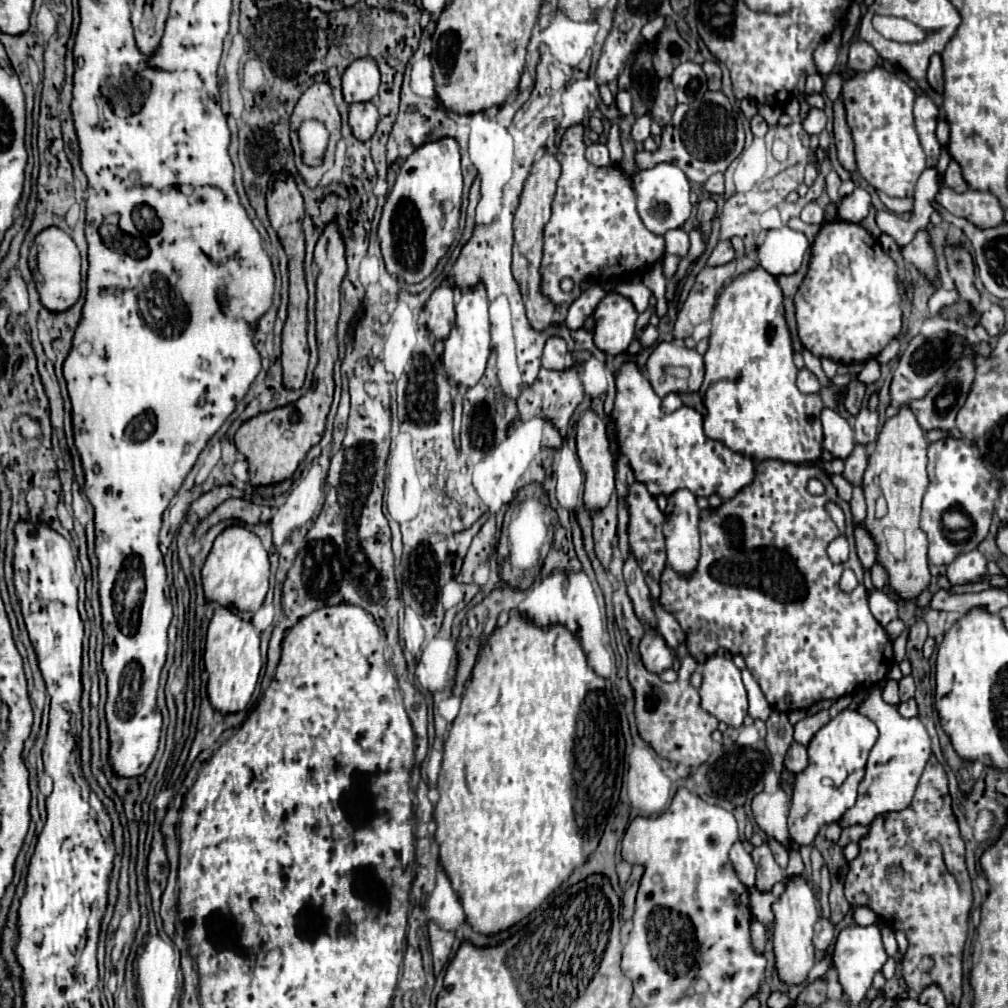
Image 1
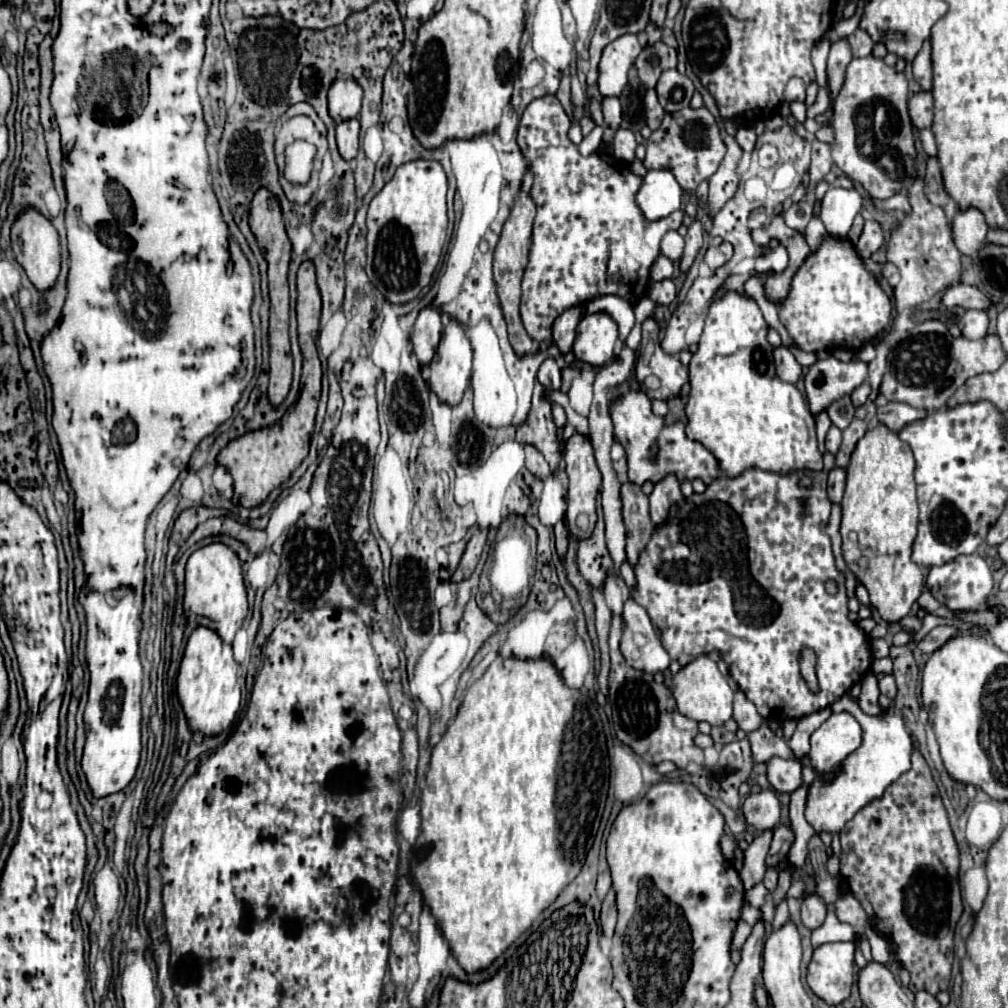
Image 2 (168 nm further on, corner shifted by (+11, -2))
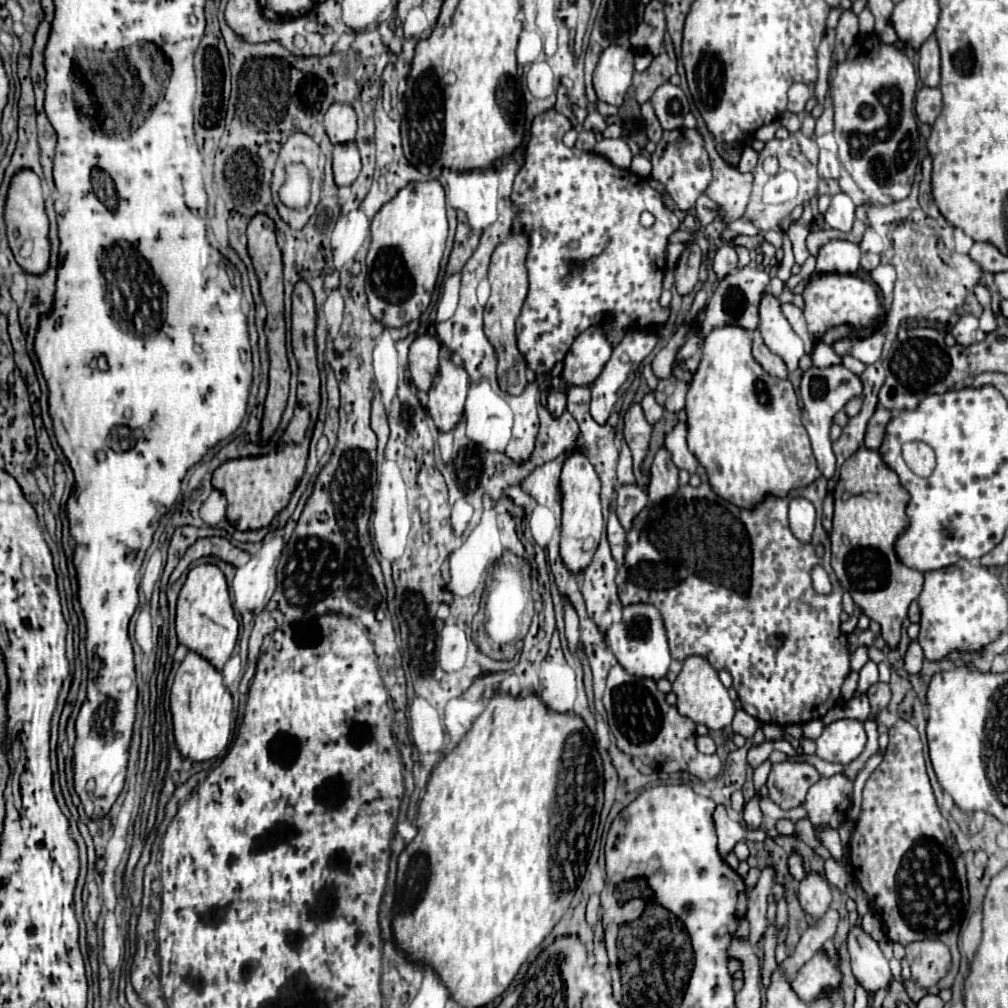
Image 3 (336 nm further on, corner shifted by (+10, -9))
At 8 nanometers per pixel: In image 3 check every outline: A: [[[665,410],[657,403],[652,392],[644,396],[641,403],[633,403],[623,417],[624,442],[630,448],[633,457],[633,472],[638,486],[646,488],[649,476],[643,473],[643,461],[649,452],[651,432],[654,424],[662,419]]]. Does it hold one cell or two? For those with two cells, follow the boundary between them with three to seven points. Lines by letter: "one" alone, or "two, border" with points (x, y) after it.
A: two, border (641, 403), (643, 415), (652, 426)

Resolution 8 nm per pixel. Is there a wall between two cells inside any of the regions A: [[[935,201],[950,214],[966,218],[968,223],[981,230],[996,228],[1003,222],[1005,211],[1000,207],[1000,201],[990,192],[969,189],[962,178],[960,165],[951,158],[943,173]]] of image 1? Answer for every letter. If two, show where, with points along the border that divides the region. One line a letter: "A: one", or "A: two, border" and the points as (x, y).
A: two, border (942, 182), (957, 192), (969, 189)

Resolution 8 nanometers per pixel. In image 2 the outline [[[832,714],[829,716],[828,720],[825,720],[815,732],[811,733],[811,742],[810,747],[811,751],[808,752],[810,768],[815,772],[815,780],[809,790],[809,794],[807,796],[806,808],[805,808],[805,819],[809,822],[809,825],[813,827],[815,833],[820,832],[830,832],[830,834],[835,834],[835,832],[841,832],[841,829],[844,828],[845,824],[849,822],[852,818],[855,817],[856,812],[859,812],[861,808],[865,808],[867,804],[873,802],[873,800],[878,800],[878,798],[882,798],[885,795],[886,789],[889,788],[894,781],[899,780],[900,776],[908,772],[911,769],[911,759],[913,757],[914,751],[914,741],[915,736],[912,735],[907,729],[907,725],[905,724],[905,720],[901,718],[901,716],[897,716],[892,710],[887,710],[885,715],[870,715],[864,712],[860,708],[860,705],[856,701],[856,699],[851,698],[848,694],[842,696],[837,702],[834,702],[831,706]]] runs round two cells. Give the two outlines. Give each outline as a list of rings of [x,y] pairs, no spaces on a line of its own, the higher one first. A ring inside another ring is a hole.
[[[848,694],[842,696],[831,706],[831,711],[846,711],[856,718],[862,729],[862,742],[842,761],[841,772],[830,781],[822,777],[815,780],[807,796],[805,819],[813,827],[815,833],[841,832],[845,824],[855,817],[856,812],[867,804],[885,795],[886,789],[900,776],[911,769],[915,736],[907,729],[905,720],[892,710],[885,715],[870,715],[860,708],[856,699]]]
[[[834,712],[828,720],[825,720],[815,732],[811,733],[810,747],[808,752],[810,768],[814,770],[816,777],[822,777],[824,780],[830,781],[838,772],[841,772],[842,761],[849,754],[859,748],[862,742],[862,729],[856,718],[849,712]]]

